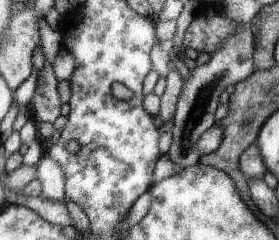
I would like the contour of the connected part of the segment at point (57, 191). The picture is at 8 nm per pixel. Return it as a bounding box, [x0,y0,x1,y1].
[36,151,66,203]

